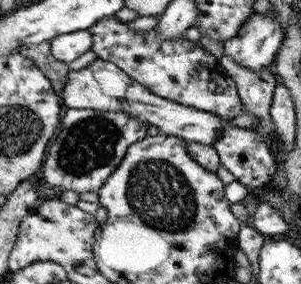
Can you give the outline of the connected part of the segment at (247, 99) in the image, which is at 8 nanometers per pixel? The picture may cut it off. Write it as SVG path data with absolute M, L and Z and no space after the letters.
M223 54L219 61L238 85L238 95L245 109L259 119L259 123L253 127L255 131L273 133L271 101L274 89L279 82L273 70L258 70L258 73L254 73L254 70L238 65L226 54Z

